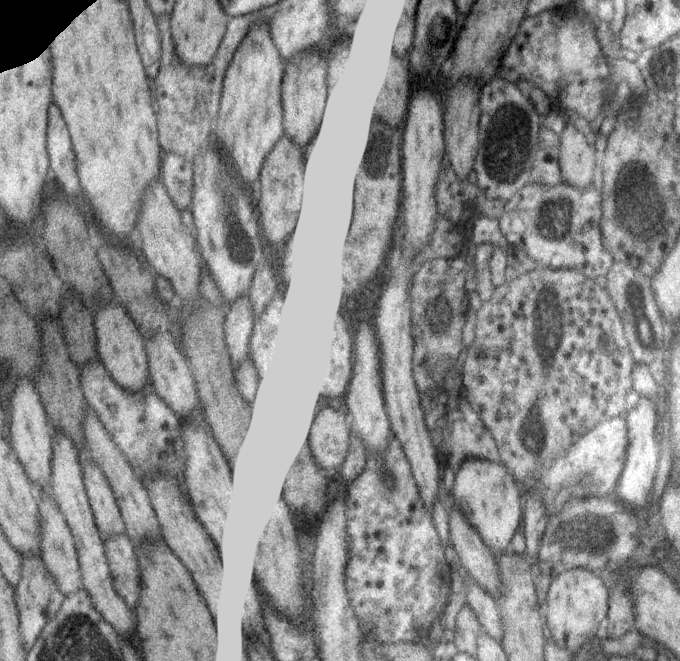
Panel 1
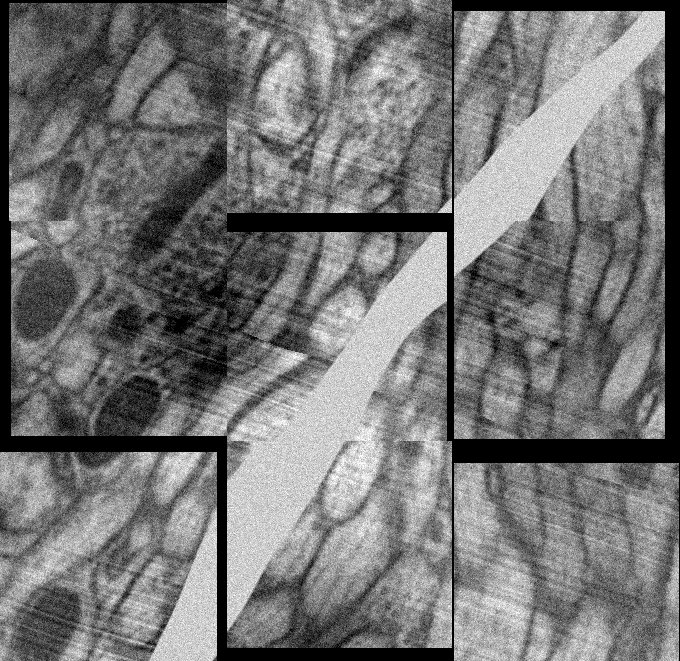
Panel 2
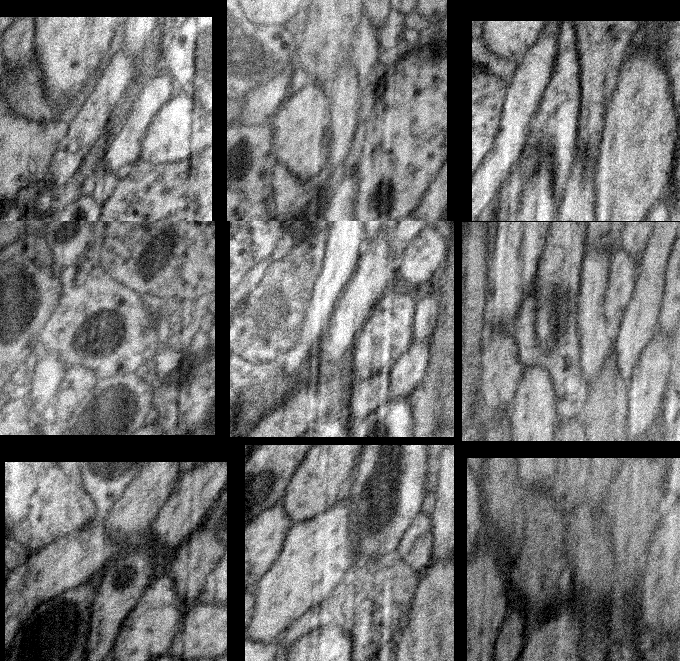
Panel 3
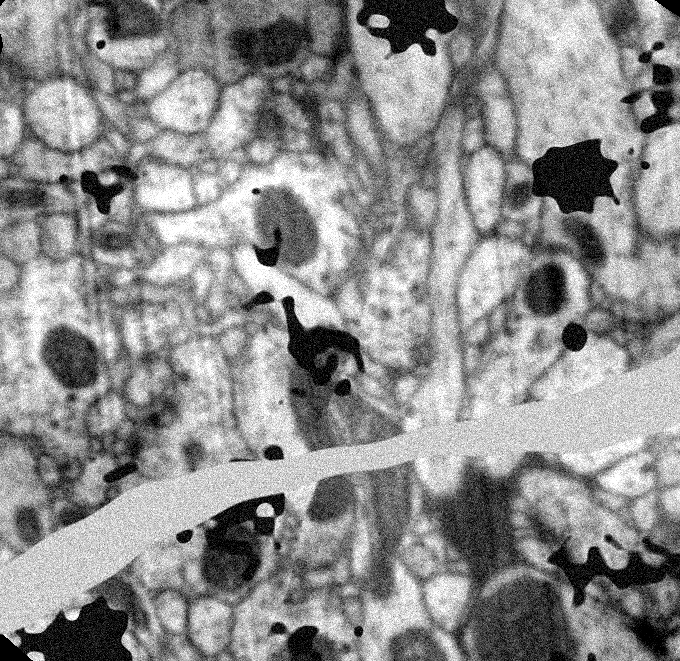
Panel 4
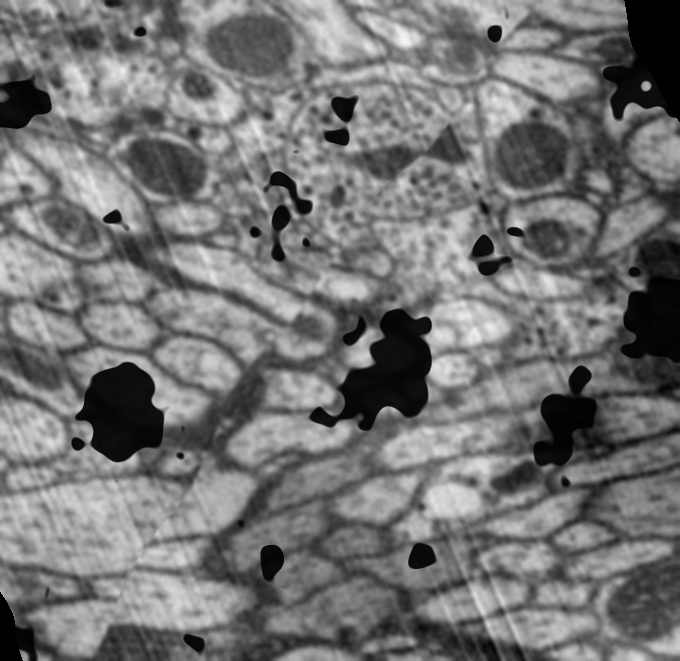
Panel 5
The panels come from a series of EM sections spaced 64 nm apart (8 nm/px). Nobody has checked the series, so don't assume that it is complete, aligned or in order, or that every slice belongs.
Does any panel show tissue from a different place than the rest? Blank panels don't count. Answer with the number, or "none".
4

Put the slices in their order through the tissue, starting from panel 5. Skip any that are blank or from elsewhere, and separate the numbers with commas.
5, 2, 1, 3

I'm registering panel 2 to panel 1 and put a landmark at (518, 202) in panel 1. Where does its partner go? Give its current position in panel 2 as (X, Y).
(149, 358)

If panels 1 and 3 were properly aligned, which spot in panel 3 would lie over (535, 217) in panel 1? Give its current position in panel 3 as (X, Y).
(116, 344)

